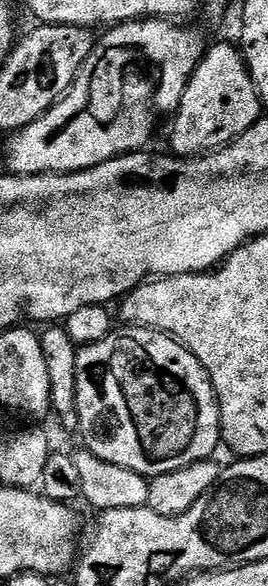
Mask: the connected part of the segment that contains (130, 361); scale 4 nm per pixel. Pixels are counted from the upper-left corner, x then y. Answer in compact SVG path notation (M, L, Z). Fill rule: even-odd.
M118 326L110 331L107 337L103 337L103 341L95 341L78 350L75 381L77 382L79 436L81 435L82 441L85 442L82 443L84 450L90 451L95 457L99 457L111 465L119 465L123 469L131 469L140 475L152 477L171 473L175 469L183 469L187 465L195 465L195 461L213 459L216 456L217 447L222 446L221 414L217 408L217 394L213 392L213 382L209 380L209 374L205 372L203 365L182 343L177 342L170 335L163 334L162 331L153 331L149 327Z

